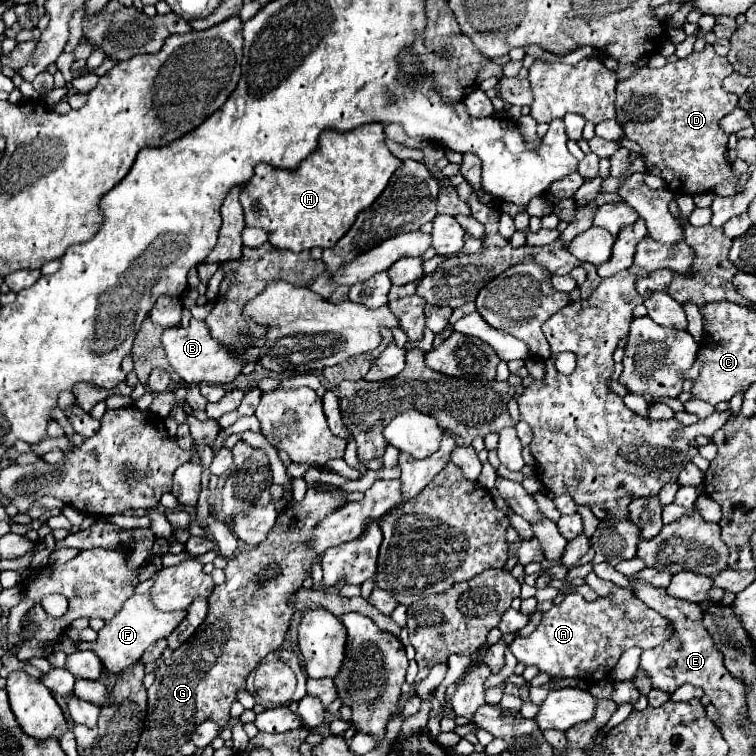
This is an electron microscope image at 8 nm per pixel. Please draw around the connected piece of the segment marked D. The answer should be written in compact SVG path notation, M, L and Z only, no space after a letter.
M711 44L701 52L693 52L685 60L677 60L673 64L665 64L659 70L639 68L635 76L617 82L617 122L625 130L629 140L635 140L641 146L641 156L645 162L645 172L661 176L673 194L695 196L701 192L713 190L717 184L733 176L731 164L727 162L727 134L719 128L719 120L733 112L737 106L737 94L725 92L721 82L733 74L733 66L727 58L719 56Z

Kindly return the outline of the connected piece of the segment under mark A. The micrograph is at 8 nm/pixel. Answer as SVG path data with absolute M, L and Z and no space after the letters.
M615 586L609 596L585 602L579 594L567 594L565 600L543 614L541 624L529 636L515 638L511 652L525 666L537 666L551 678L581 678L599 682L615 668L623 650L639 646L655 648L671 638L669 620L647 608L629 588Z

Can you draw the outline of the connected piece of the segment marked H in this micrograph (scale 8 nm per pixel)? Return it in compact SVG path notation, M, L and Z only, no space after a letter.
M363 124L343 134L325 130L317 150L295 170L281 170L265 162L255 166L253 178L241 192L245 224L263 228L275 248L301 252L315 246L335 246L355 222L357 212L369 208L385 190L399 164L401 162L385 146L383 124Z

